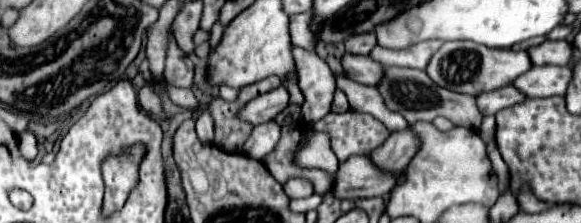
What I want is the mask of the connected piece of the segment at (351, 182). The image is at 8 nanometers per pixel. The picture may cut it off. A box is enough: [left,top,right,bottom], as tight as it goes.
[330,156,396,198]

